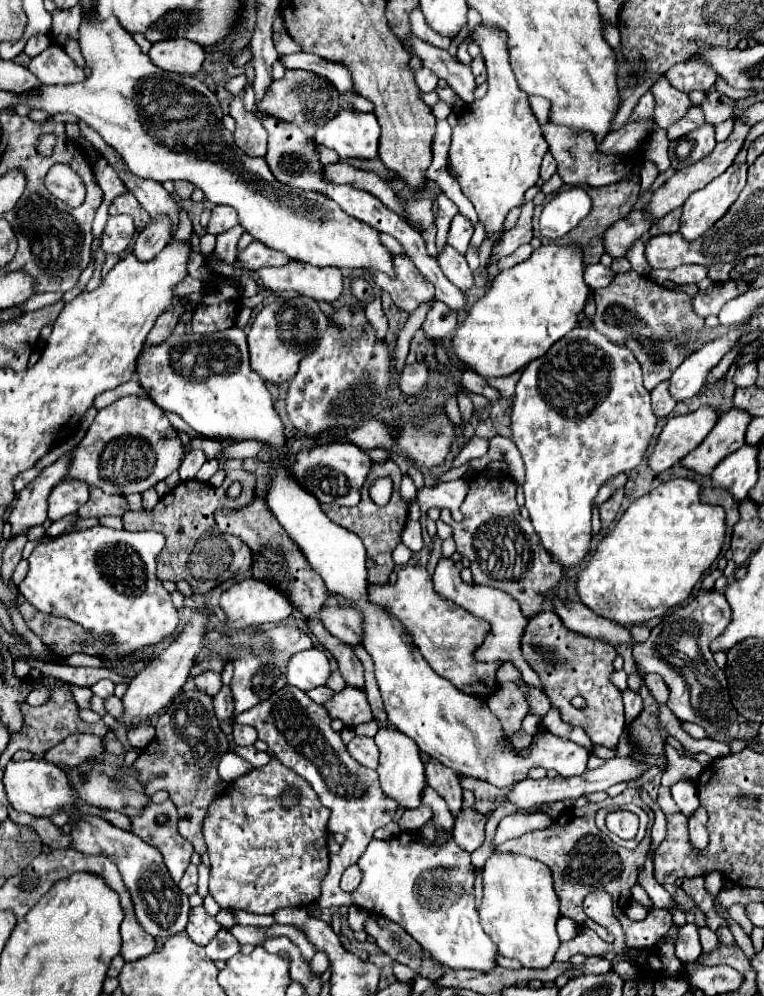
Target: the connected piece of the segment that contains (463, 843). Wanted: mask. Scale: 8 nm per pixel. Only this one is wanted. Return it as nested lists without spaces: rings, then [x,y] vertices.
[[[475,807],[463,809],[457,815],[455,827],[453,827],[455,843],[461,849],[473,853],[485,841],[485,821],[487,821],[487,815],[479,813]]]

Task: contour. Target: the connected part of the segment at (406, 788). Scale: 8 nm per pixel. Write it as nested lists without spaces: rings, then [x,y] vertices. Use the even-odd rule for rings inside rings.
[[[381,727],[375,735],[375,743],[381,751],[381,759],[379,759],[379,783],[381,783],[381,791],[399,803],[399,807],[403,809],[415,809],[421,805],[423,799],[423,789],[425,789],[425,767],[421,763],[421,753],[419,747],[413,743],[413,739],[405,737],[401,731],[393,729],[393,727]]]

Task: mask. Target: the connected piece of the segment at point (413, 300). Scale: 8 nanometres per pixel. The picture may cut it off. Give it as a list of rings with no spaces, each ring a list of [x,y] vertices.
[[[395,255],[395,271],[397,271],[397,277],[391,279],[389,275],[385,273],[379,273],[379,271],[369,271],[375,279],[375,283],[387,291],[393,299],[393,303],[411,313],[415,311],[421,303],[427,303],[427,301],[433,301],[435,299],[435,291],[433,291],[433,285],[429,281],[423,279],[423,275],[417,271],[417,267],[413,265],[411,259],[407,259],[405,255]]]

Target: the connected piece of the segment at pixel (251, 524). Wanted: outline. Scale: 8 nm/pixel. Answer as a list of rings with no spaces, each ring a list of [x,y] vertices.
[[[255,497],[255,501],[247,507],[243,507],[243,509],[221,509],[221,511],[217,511],[215,521],[217,521],[217,527],[219,527],[221,533],[231,533],[231,535],[239,537],[243,543],[247,543],[251,547],[251,551],[253,551],[253,567],[251,567],[253,577],[261,579],[261,581],[267,581],[267,583],[279,587],[281,591],[285,591],[289,595],[291,603],[295,605],[295,609],[299,609],[309,619],[311,633],[317,637],[319,643],[323,643],[333,653],[333,657],[339,663],[339,671],[341,671],[343,679],[347,681],[347,685],[357,687],[357,689],[365,689],[363,665],[357,659],[357,655],[353,653],[353,649],[349,645],[341,643],[329,631],[325,631],[325,627],[319,621],[319,611],[321,611],[325,599],[329,597],[323,579],[317,573],[313,573],[313,569],[305,561],[303,553],[297,549],[297,545],[281,529],[279,521],[269,511],[269,507],[259,497]]]

